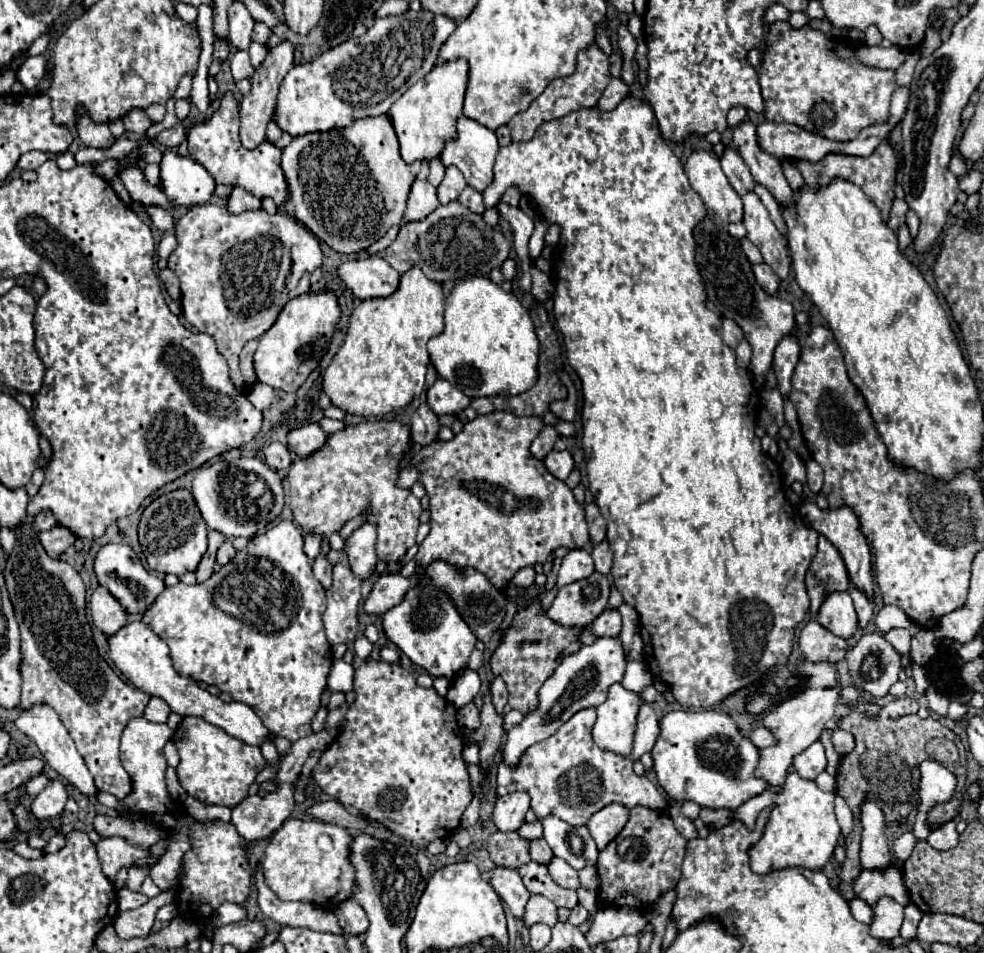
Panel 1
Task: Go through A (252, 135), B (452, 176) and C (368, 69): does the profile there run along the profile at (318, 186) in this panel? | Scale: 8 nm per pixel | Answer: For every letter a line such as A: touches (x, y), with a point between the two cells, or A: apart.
A: apart
B: apart
C: touches (340, 127)

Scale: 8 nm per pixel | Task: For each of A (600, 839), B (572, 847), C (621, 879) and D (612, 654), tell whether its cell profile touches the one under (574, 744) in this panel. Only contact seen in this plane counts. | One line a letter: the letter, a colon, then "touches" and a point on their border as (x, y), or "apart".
A: touches (604, 807)
B: touches (563, 820)
C: touches (648, 807)
D: touches (546, 738)

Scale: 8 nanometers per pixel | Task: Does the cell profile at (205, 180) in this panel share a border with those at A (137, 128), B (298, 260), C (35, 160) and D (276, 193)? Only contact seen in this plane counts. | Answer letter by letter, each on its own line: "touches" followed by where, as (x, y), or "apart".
A: apart
B: touches (200, 204)
C: apart
D: touches (204, 169)

